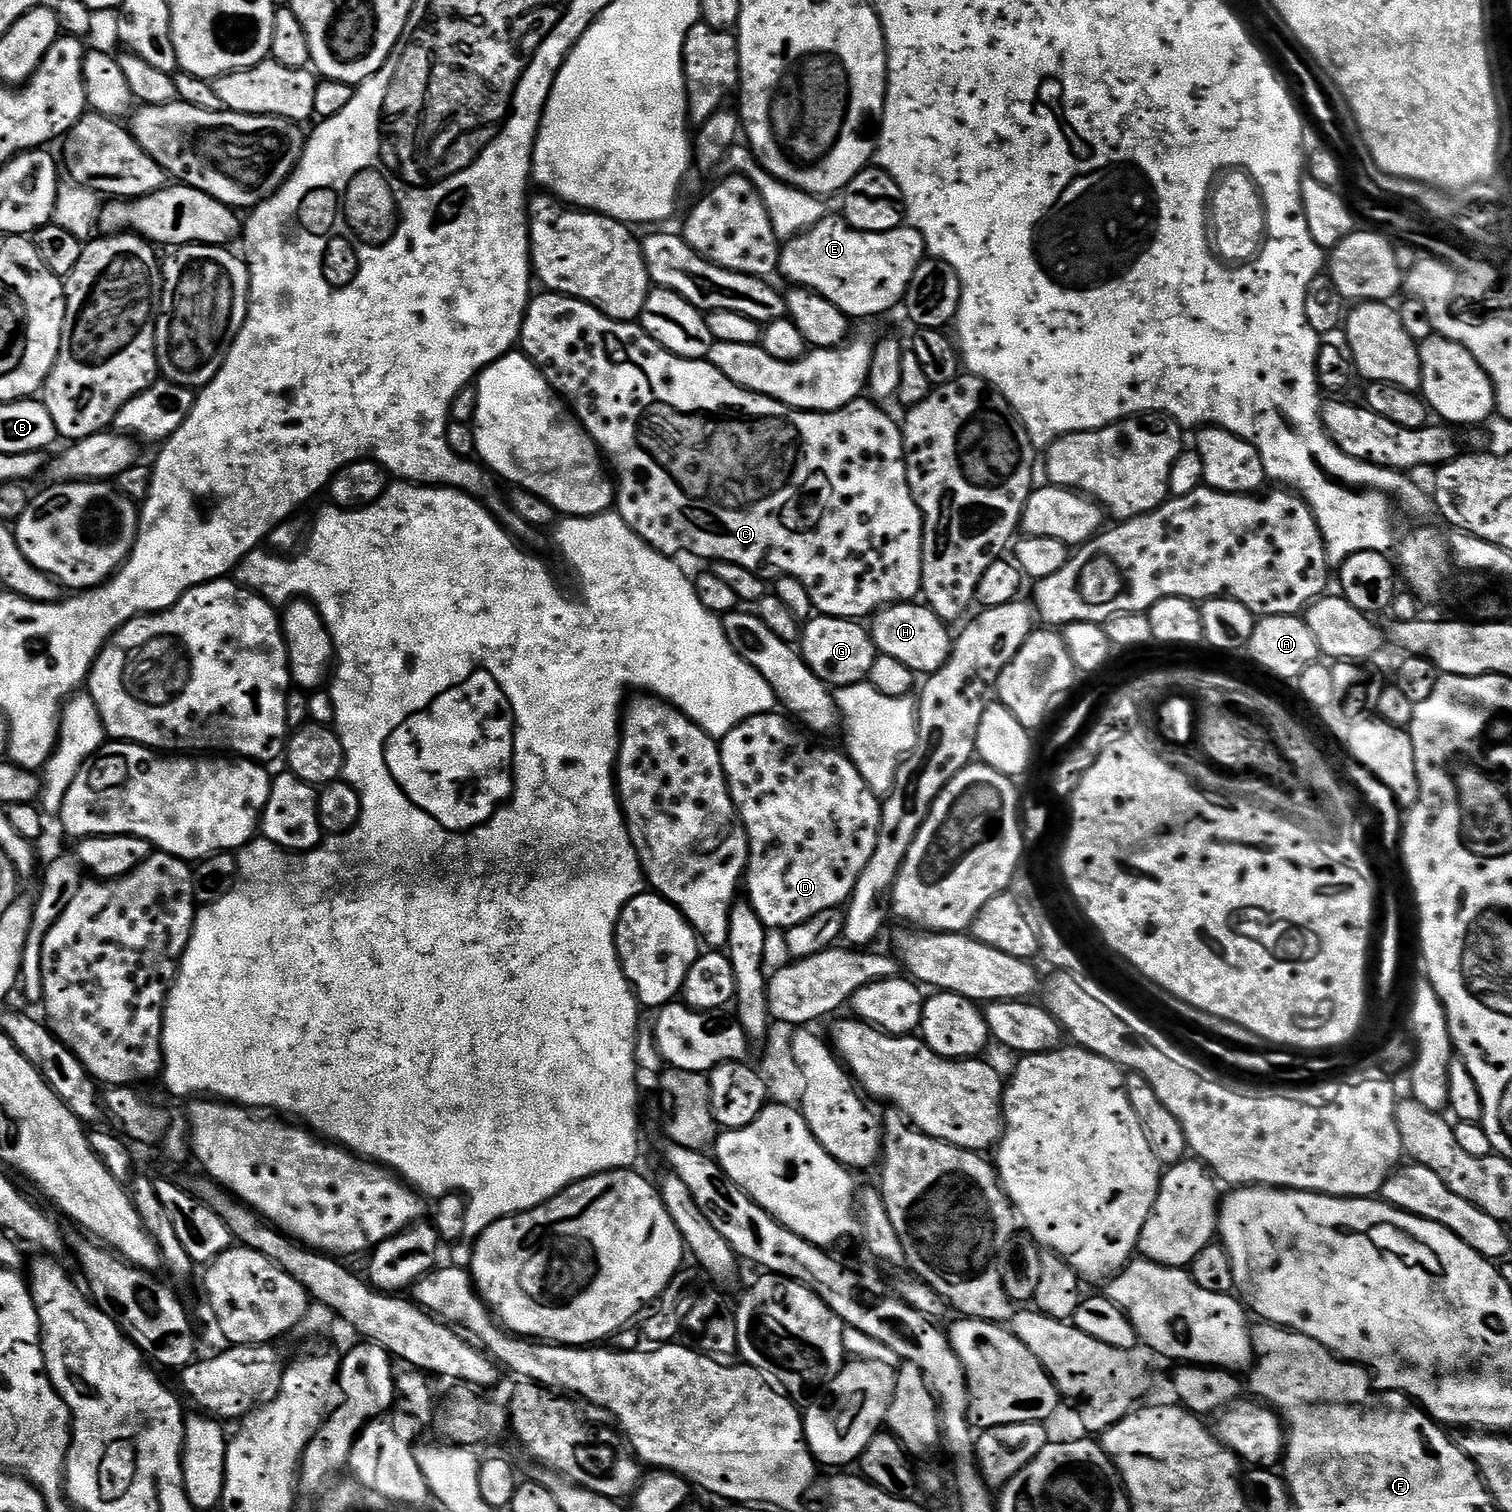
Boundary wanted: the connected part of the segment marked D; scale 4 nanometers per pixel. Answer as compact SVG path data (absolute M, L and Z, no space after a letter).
M773 710L763 712L761 716L746 718L746 722L734 726L734 730L730 730L730 734L726 734L719 741L722 770L726 774L730 798L734 802L736 814L744 826L744 835L748 837L748 866L742 877L742 884L746 892L748 888L746 899L752 905L754 914L758 914L758 918L769 930L775 930L775 928L787 930L814 918L814 914L822 914L822 910L840 908L851 896L854 886L858 882L858 874L862 874L866 862L870 862L870 854L874 854L874 846L878 842L881 797L872 792L870 786L866 786L866 778L862 778L862 774L858 774L851 755L844 753L843 756L842 753L835 752L832 748L819 748L818 745L811 744L807 738L809 739L787 715Z

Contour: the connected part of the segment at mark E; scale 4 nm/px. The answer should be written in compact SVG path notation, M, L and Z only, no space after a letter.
M833 214L800 232L787 241L780 250L779 275L784 275L789 285L798 288L809 288L826 298L826 302L834 302L838 310L845 312L853 321L864 320L867 316L880 316L892 307L899 305L904 299L910 278L914 278L914 270L926 259L926 249L922 234L911 226L901 226L885 232L860 232L851 228L839 215Z

